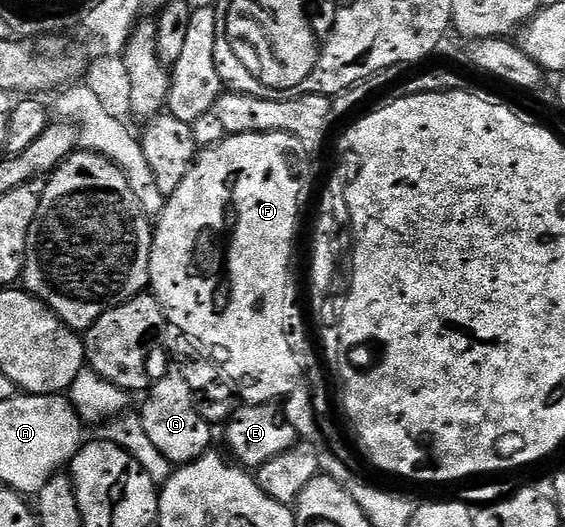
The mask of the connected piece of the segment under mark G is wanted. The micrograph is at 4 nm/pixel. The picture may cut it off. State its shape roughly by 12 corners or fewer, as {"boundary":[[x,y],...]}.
{"boundary":[[185,376],[146,391],[139,418],[178,468],[208,453],[212,423]]}

